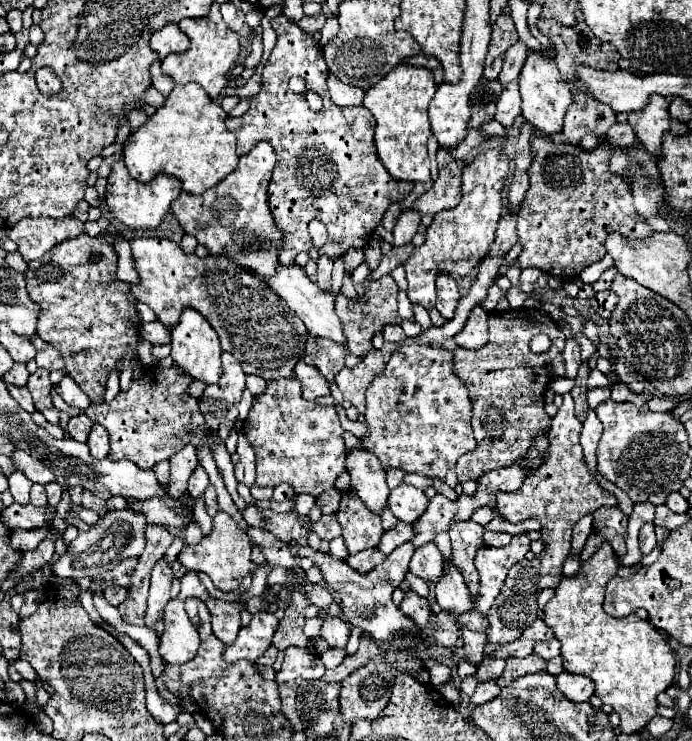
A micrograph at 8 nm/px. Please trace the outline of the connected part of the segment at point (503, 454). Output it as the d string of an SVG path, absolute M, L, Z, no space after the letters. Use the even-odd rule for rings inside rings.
M540 309L504 311L504 329L500 323L498 341L490 341L480 349L454 351L454 373L470 391L472 401L472 429L478 441L476 449L462 455L456 463L458 481L478 479L484 473L508 467L528 453L540 433L550 429L550 417L544 411L544 393L550 385L550 359L562 353L566 337L556 321ZM536 333L552 333L552 347L546 353L532 353L530 341Z

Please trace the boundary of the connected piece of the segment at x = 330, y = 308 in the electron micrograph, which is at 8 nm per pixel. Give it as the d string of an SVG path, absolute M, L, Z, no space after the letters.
M296 263L292 265L276 265L276 273L270 277L264 277L260 273L252 273L256 279L262 279L266 283L268 289L272 289L292 311L296 317L300 317L304 321L304 325L308 327L308 331L314 337L326 337L338 343L344 343L344 335L342 335L342 323L334 313L334 297L332 293L320 293L318 285L312 283L308 279L308 275L304 273L302 267L298 267Z

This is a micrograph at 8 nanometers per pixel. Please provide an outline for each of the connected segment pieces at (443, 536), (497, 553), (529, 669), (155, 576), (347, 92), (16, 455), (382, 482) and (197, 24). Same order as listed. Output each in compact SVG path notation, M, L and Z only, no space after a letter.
M446 531L438 533L436 539L434 539L434 543L436 543L436 547L440 549L440 553L444 555L444 559L450 559L452 549L450 549L450 537L448 537L448 533L446 533Z
M528 535L512 537L512 543L506 547L480 547L474 565L480 575L480 593L474 597L476 611L486 615L494 597L500 593L508 569L522 561L524 555L530 551Z
M506 661L506 671L502 675L502 687L508 685L510 681L518 679L520 675L526 675L526 673L536 673L536 669L546 669L546 663L524 663L524 661Z
M162 559L152 569L148 609L146 609L146 617L144 617L144 625L146 627L154 629L154 625L164 617L164 605L170 599L170 585L172 585L172 569Z
M334 73L328 75L328 91L330 91L332 103L340 105L340 107L362 105L362 99L364 99L364 91L362 89L356 89L352 85L342 83L338 77L334 77Z
M16 449L10 459L14 463L14 469L20 471L20 473L24 473L32 483L46 485L46 483L54 481L54 473L46 465L42 465L38 459L34 459L32 455Z
M358 445L348 451L346 469L350 473L350 489L368 505L368 509L382 513L390 491L386 485L386 471L378 457Z
M214 3L210 7L208 17L204 19L182 19L178 23L178 27L188 35L190 39L190 47L184 53L174 53L168 55L162 61L162 69L164 73L168 73L178 85L184 83L198 83L204 87L204 91L214 99L220 95L220 91L226 87L226 73L228 69L234 65L238 53L240 53L240 43L238 43L238 35L234 31L230 31L224 25L224 19L220 17L220 5Z

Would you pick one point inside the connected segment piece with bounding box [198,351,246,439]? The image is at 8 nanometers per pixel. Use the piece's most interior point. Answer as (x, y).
(219, 403)

